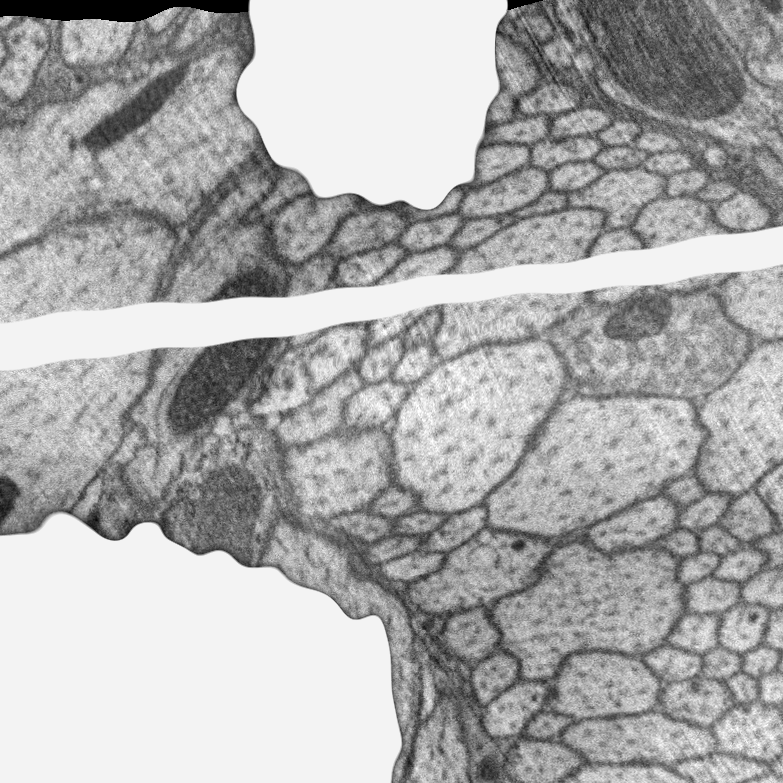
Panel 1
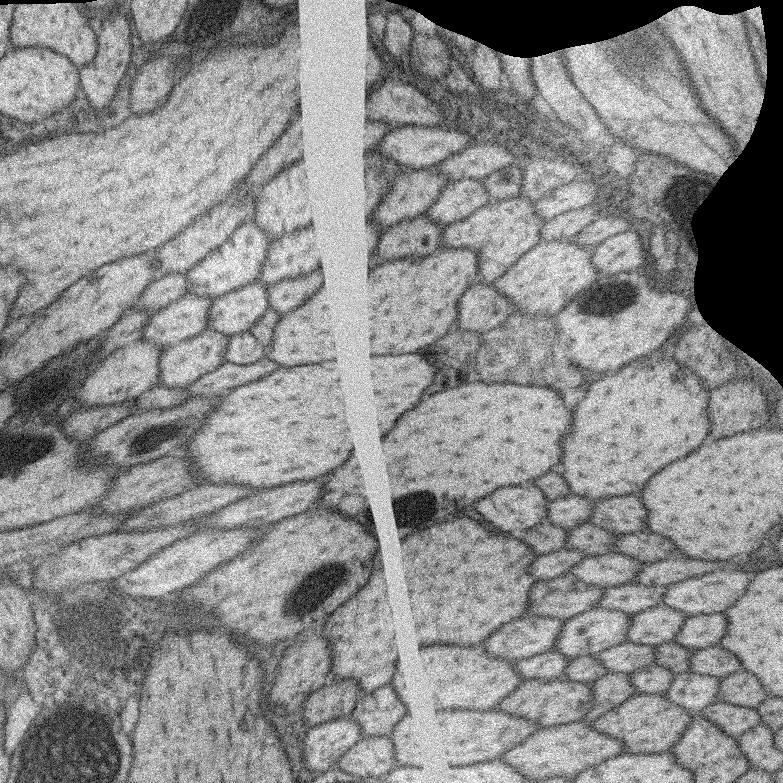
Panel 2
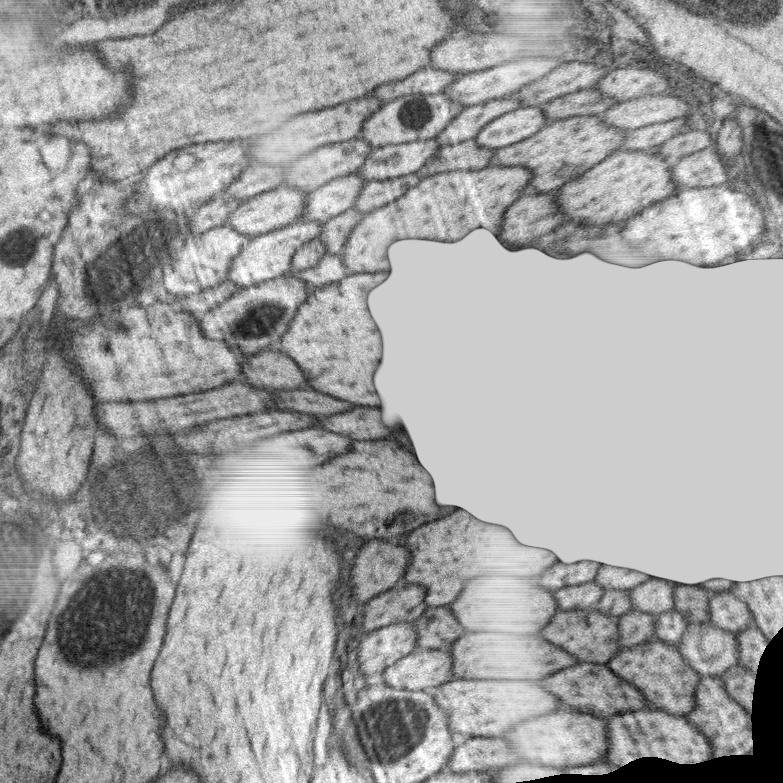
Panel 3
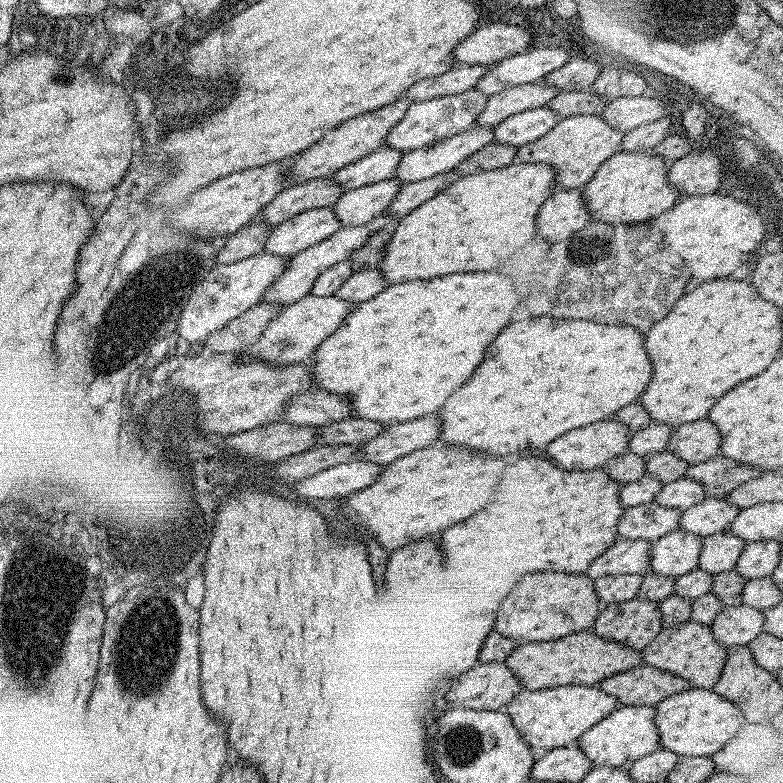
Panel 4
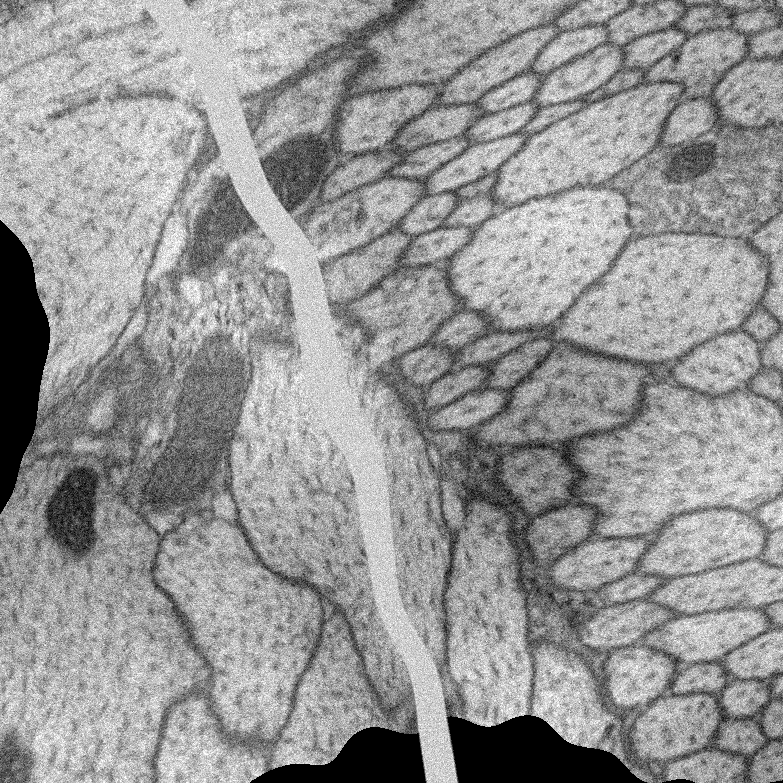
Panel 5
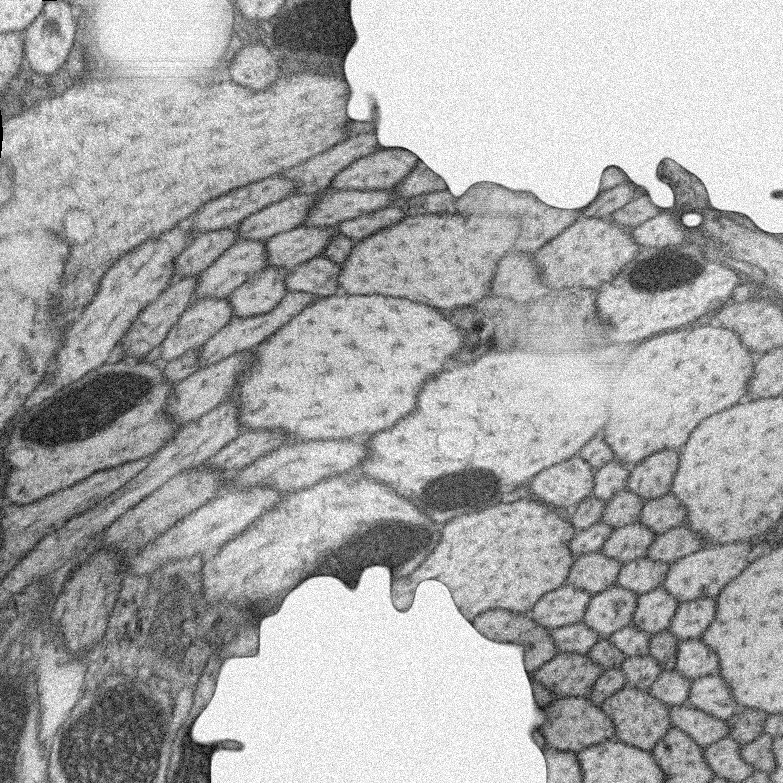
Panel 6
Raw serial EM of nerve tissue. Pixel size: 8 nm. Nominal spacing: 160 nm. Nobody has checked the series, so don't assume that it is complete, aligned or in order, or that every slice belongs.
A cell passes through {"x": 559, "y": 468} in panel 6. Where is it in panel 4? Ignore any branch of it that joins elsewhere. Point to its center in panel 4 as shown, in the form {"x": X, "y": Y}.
{"x": 589, "y": 448}

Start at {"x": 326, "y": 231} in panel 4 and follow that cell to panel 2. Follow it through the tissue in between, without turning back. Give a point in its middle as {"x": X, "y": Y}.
{"x": 181, "y": 319}

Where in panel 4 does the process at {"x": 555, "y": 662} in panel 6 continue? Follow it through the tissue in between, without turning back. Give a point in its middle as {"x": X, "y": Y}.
{"x": 635, "y": 623}

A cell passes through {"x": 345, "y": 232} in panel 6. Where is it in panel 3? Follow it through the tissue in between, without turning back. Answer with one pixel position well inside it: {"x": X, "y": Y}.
{"x": 373, "y": 195}

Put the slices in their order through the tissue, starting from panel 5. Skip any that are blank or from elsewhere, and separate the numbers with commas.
5, 1, 4, 3, 2, 6

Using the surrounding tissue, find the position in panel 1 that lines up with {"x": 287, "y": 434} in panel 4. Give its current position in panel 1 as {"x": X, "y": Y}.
{"x": 330, "y": 533}

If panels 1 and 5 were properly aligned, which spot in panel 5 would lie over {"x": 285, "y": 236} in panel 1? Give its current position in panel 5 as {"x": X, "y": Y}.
{"x": 314, "y": 141}

